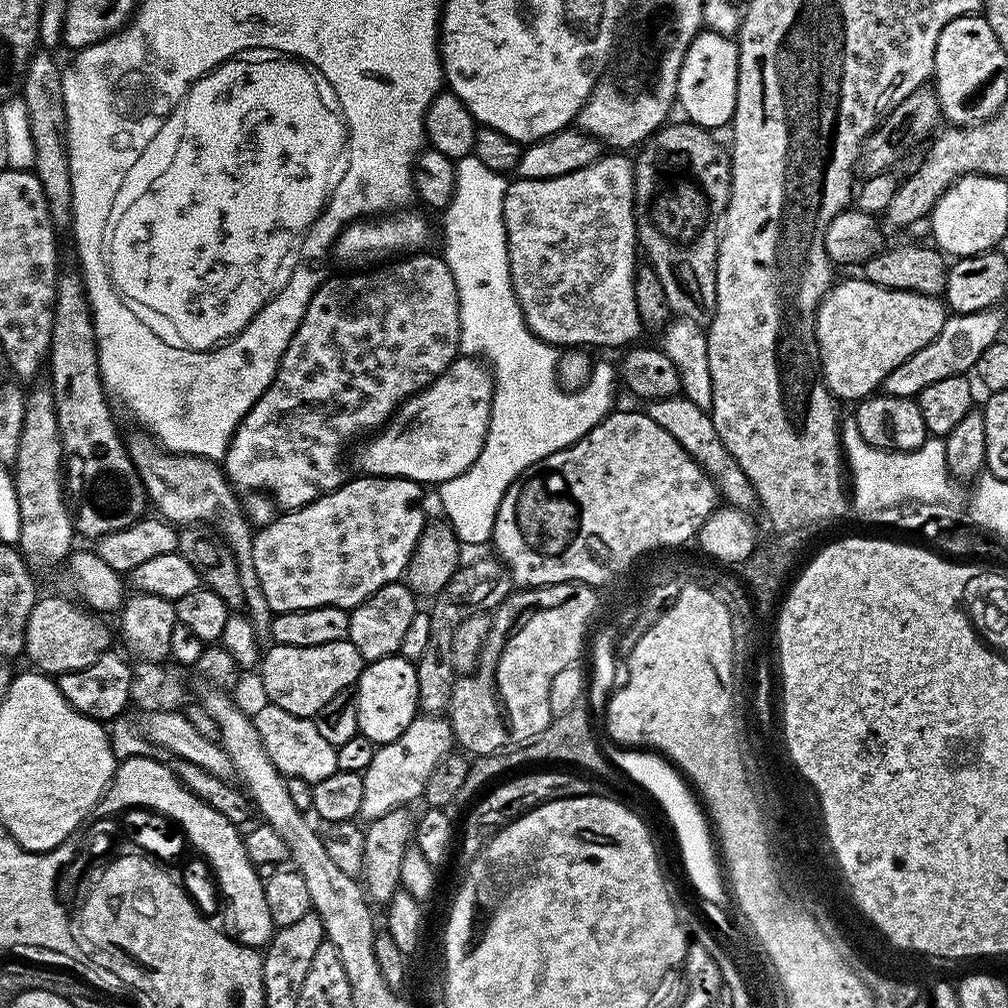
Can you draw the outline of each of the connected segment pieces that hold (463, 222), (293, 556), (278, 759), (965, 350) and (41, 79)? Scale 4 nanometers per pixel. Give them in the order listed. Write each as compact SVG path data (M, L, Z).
M463 156L455 161L456 185L454 198L443 209L444 261L454 274L460 303L460 352L468 358L479 358L490 366L492 373L492 409L488 419L488 433L478 458L462 474L439 485L442 516L450 525L461 545L485 544L492 538L498 506L506 490L529 468L535 468L541 460L563 448L577 444L598 422L613 411L612 399L618 388L618 372L608 364L593 363L592 372L583 386L569 390L560 382L558 375L558 352L551 344L539 340L528 328L520 309L518 298L512 289L508 239L504 225L504 195L509 181L490 166L478 162L476 156Z
M357 475L357 480L349 479L340 485L339 488L318 497L304 508L284 510L272 519L268 524L263 525L254 535L254 580L260 583L260 592L264 595L267 611L275 614L278 612L289 612L290 610L310 610L318 606L338 606L345 610L351 610L374 590L378 590L383 584L397 583L407 573L408 564L412 561L412 555L416 553L416 544L426 527L426 513L424 510L425 489L416 480L407 480L401 476L365 476Z
M265 703L263 707L254 712L252 724L258 732L261 746L266 750L270 762L274 762L274 766L280 771L281 776L285 778L297 776L313 785L322 778L330 778L330 774L338 771L336 747L330 742L326 742L326 738L322 738L322 734L318 734L315 719L286 714L286 710L270 703Z
M999 311L971 312L970 314L952 314L945 319L942 330L938 330L938 338L918 354L910 354L902 366L890 370L885 378L882 388L887 395L898 398L917 397L926 386L934 382L942 382L942 378L962 376L971 373L975 369L978 357L981 356L986 346L990 346L995 340L1001 339Z
M48 50L33 52L32 59L26 65L24 76L24 92L22 98L26 102L26 110L30 116L30 134L34 138L34 171L38 182L42 182L42 190L46 190L46 202L52 215L53 225L64 226L72 223L72 183L70 182L70 166L68 165L68 123L66 110L62 102L61 65L56 65L53 53Z

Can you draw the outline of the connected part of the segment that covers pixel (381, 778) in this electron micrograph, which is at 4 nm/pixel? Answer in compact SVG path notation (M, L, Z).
M436 714L417 715L416 719L410 722L410 726L406 726L406 730L397 740L377 747L370 766L366 766L366 770L362 773L364 781L362 782L362 806L359 814L361 821L377 820L382 818L382 814L401 806L411 805L411 800L419 801L423 797L426 778L430 778L434 766L438 766L440 759L448 755L454 748L451 723L447 719L440 719L444 718Z

